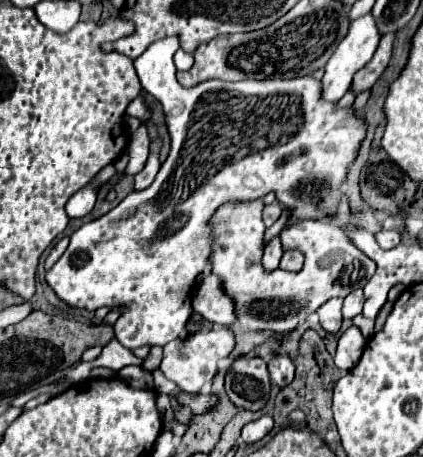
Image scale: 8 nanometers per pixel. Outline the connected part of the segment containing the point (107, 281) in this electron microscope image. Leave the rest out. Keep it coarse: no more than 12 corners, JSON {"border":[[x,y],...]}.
{"border":[[137,61],[171,153],[45,279],[127,349],[233,325],[211,217],[323,221],[367,133],[313,77],[183,87]]}

